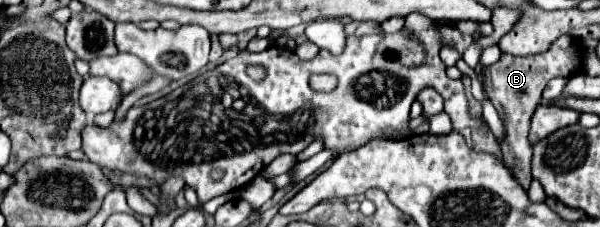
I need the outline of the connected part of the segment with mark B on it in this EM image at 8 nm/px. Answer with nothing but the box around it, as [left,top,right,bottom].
[483,36,583,190]

